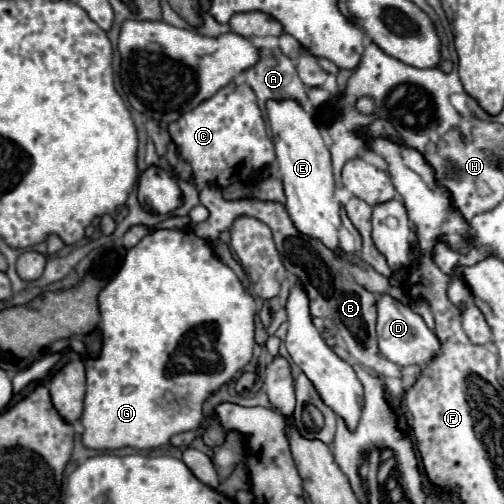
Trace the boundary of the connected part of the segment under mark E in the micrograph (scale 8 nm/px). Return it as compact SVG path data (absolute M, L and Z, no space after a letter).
M270 100L268 102L268 120L272 124L272 140L276 146L278 158L278 176L284 184L286 210L292 224L300 234L322 242L334 254L338 246L338 228L340 228L340 204L334 198L334 176L330 164L330 152L312 120L310 114L294 100Z

